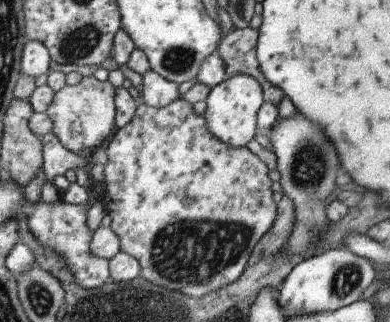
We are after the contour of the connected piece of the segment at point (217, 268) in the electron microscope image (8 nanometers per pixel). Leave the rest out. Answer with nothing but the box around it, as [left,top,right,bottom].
[102,98,278,298]

